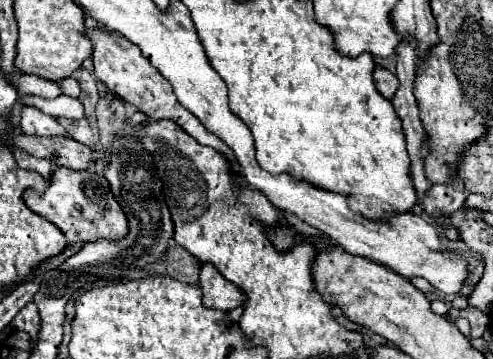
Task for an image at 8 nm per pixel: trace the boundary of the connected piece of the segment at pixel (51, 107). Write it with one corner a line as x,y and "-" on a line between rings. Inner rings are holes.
20,96
26,106
36,106
38,110
44,110
44,114
50,114
54,118
84,118
84,106
76,98
58,96
54,100
44,100
40,96

